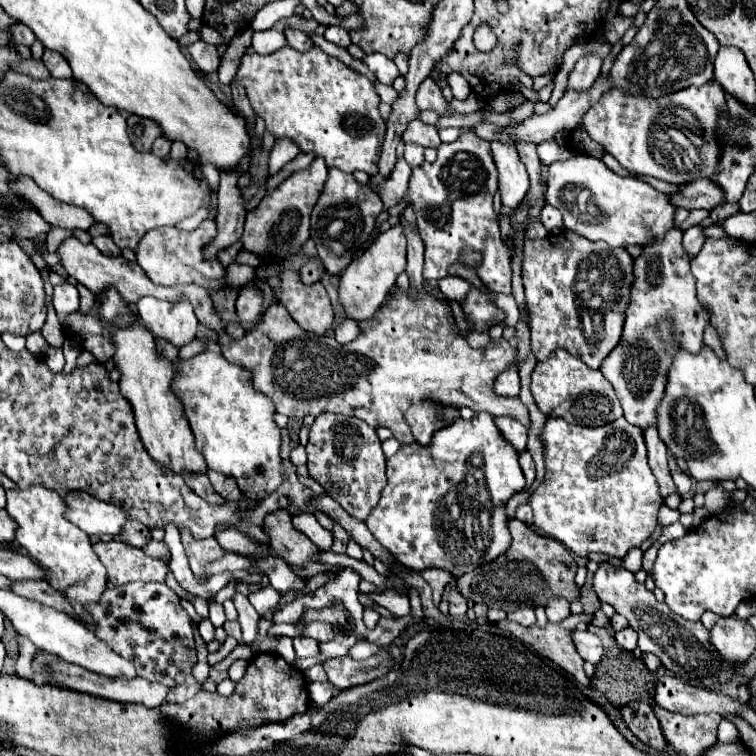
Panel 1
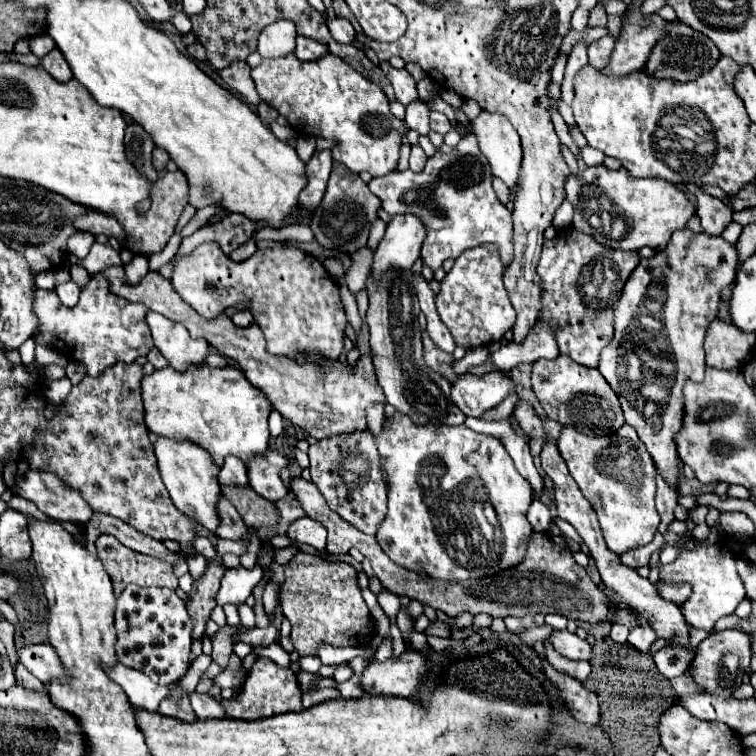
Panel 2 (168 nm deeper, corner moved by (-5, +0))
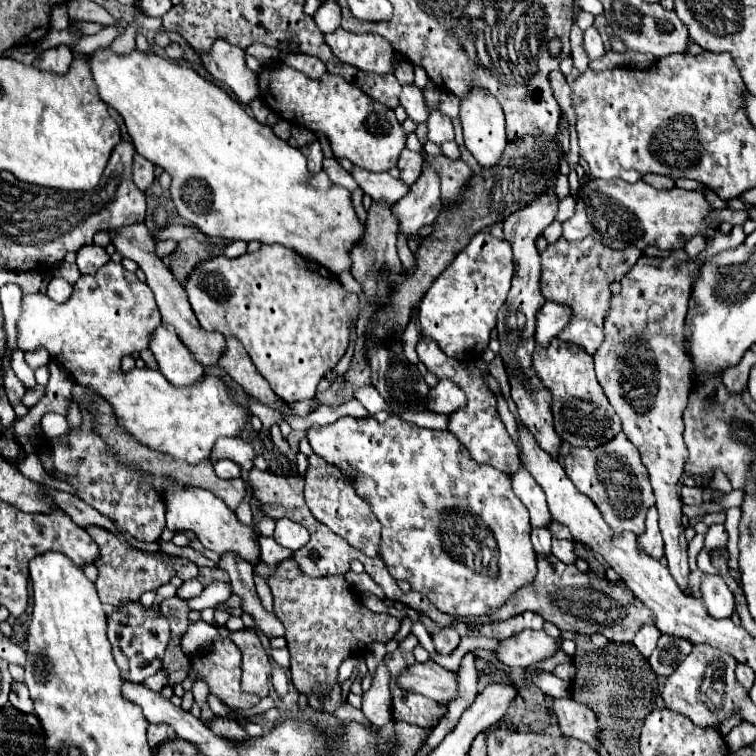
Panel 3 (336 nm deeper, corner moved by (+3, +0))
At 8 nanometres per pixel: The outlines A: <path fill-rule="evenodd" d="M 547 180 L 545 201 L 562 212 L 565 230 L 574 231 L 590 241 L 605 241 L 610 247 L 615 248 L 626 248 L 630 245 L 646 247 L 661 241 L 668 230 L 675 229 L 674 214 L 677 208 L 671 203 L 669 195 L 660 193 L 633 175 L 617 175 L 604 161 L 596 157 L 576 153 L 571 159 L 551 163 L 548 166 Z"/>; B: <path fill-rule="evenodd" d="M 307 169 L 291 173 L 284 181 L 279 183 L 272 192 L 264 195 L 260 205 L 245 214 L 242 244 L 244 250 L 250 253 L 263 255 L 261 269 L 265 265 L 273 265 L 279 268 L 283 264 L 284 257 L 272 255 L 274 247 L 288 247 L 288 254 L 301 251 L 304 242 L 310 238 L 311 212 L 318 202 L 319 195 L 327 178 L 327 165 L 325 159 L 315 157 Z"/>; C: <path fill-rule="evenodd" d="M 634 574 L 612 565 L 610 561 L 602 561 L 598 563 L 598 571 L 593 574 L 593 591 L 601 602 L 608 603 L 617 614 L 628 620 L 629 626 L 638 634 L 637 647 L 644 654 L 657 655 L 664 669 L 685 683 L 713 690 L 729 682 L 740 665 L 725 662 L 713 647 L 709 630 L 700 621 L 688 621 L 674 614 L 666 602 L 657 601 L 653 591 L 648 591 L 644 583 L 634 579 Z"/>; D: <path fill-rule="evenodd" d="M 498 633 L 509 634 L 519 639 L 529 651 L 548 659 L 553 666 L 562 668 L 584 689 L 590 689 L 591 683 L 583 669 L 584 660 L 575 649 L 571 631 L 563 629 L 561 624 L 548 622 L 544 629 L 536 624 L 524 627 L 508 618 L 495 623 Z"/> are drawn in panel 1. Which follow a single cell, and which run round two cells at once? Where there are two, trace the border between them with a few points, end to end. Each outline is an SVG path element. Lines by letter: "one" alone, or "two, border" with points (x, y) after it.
A: one
B: one
C: one
D: one

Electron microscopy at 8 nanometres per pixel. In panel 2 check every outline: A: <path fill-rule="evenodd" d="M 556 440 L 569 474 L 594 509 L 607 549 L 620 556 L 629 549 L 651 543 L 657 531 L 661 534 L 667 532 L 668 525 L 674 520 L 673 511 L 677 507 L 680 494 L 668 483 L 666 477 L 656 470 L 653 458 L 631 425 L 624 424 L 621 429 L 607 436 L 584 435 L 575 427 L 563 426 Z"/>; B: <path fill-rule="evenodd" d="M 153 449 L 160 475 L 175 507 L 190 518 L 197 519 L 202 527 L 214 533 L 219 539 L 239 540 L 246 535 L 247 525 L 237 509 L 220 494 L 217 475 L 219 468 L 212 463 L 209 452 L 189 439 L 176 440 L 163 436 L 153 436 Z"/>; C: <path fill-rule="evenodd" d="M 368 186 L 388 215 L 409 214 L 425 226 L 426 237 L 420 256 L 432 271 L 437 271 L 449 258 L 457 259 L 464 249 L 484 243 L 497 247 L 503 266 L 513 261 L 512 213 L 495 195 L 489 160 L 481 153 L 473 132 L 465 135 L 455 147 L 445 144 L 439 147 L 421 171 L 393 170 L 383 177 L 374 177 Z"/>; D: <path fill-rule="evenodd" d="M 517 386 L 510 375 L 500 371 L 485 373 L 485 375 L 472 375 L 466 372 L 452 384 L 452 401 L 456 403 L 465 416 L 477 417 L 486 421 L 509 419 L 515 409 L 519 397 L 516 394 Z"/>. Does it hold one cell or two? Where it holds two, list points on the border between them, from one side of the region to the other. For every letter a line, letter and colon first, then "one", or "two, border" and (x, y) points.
A: two, border (656, 470), (654, 501), (660, 519), (658, 530)
B: two, border (220, 494), (215, 503), (217, 526), (214, 532)
C: one
D: two, border (515, 393), (512, 392), (496, 406), (487, 409), (480, 417)

